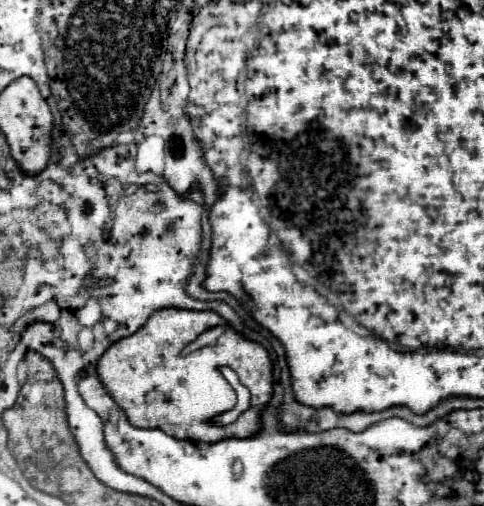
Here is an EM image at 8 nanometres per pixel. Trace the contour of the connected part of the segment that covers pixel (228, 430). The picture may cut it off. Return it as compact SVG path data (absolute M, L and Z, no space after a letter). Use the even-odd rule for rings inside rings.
M160 309L146 321L144 327L140 327L140 331L136 331L134 335L128 335L128 337L110 345L110 349L98 361L98 377L104 385L104 389L116 401L116 405L126 413L128 421L134 427L162 429L164 433L168 433L176 439L206 441L206 443L214 443L214 441L228 439L228 437L244 439L244 437L254 435L258 431L260 413L262 413L262 409L266 407L266 403L270 401L270 395L272 395L272 365L270 365L270 357L268 357L268 353L262 345L258 345L254 341L248 341L248 339L240 337L236 331L232 331L232 327L226 327L226 331L222 333L222 337L218 339L218 343L214 347L206 347L202 351L196 351L196 353L190 353L190 355L184 355L184 357L180 355L182 349L188 343L192 343L200 333L204 333L208 329L214 329L222 323L224 323L224 319L214 311ZM220 367L234 369L240 377L240 383L246 385L250 395L252 395L250 409L244 411L230 425L214 425L212 423L212 419L216 415L222 415L236 405L236 391L224 379L224 375L220 373Z

